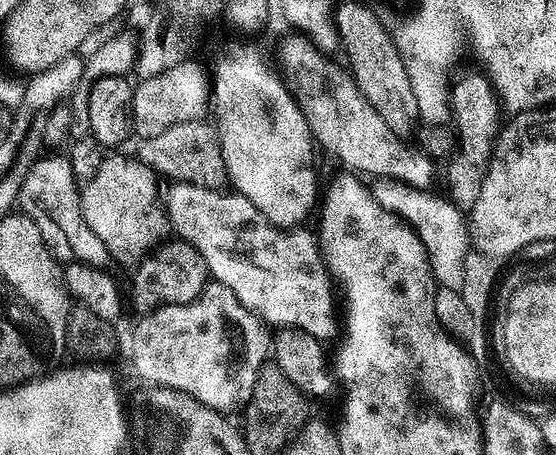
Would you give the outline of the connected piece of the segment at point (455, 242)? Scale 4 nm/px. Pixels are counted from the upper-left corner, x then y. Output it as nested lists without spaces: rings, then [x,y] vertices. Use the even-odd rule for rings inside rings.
[[[379,178],[372,183],[371,191],[374,201],[378,202],[392,214],[397,215],[406,225],[412,227],[421,246],[425,249],[425,257],[429,260],[429,271],[438,287],[446,290],[460,290],[463,284],[463,260],[468,256],[471,243],[467,218],[452,201],[443,202],[425,190],[416,190],[392,178]]]

